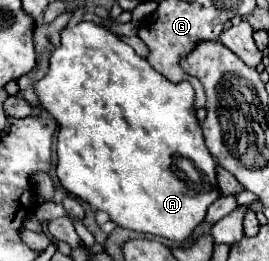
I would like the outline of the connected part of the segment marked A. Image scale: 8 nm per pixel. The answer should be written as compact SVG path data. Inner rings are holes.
M80 22L74 28L64 28L60 32L60 46L56 50L52 50L48 62L50 62L48 72L42 80L38 80L34 84L34 92L40 100L40 106L46 108L48 114L58 122L58 168L56 168L56 176L58 176L62 188L68 190L70 194L74 194L76 198L88 202L90 206L106 212L110 216L110 220L122 228L144 232L144 234L154 234L154 236L164 236L164 238L176 240L176 242L188 238L192 234L192 230L204 220L208 206L220 196L218 186L216 186L216 170L214 170L216 162L212 160L212 156L204 144L202 130L196 122L196 114L192 108L194 88L188 82L172 84L170 80L160 76L160 72L156 72L148 64L148 60L140 58L124 40L120 40L110 30L106 30L104 26L94 24L94 22Z

